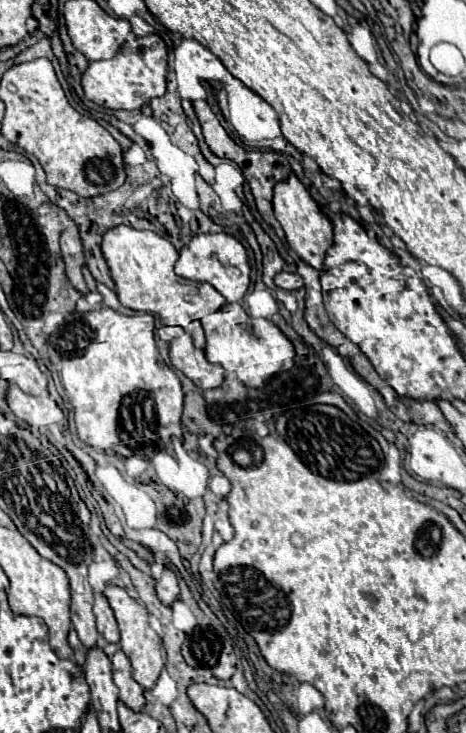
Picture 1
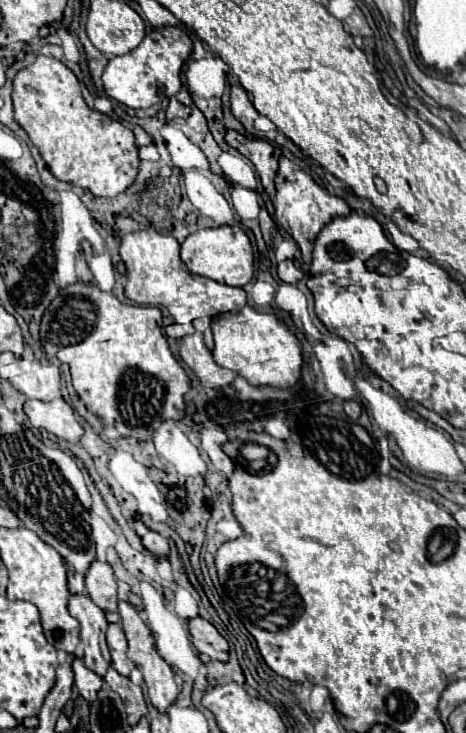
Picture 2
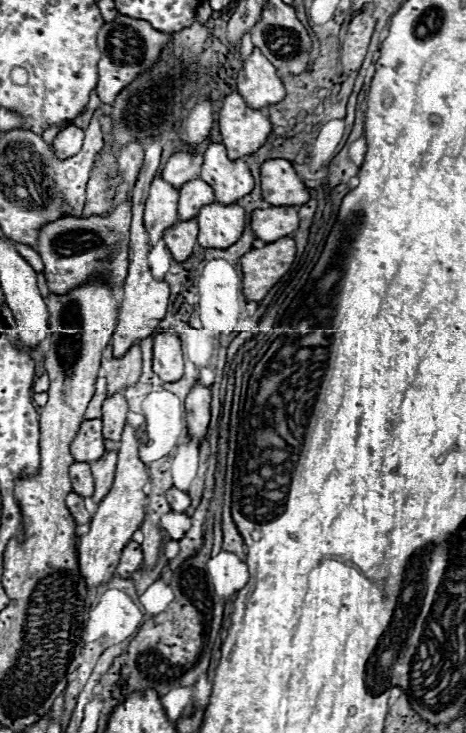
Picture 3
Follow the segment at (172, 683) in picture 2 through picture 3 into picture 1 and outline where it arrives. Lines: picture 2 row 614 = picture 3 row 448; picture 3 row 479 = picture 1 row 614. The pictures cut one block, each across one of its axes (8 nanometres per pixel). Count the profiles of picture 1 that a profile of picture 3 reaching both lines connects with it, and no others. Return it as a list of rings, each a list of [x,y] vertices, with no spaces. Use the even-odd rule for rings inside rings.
[[[106,586],[104,596],[110,602],[110,608],[114,610],[114,616],[118,620],[118,628],[120,628],[120,648],[126,652],[128,660],[132,662],[132,676],[134,680],[144,686],[146,690],[152,690],[160,672],[164,670],[164,654],[160,650],[160,636],[150,628],[148,624],[148,610],[138,604],[136,600],[132,600],[124,588],[118,586]]]

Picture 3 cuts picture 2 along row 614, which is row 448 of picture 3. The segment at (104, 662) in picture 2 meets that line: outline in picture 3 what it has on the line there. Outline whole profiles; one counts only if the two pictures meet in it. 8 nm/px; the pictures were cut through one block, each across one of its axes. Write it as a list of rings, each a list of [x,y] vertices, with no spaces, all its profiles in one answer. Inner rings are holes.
[[[92,418],[84,420],[78,436],[72,442],[72,456],[76,462],[94,462],[102,458],[104,438],[102,438],[102,420]]]

